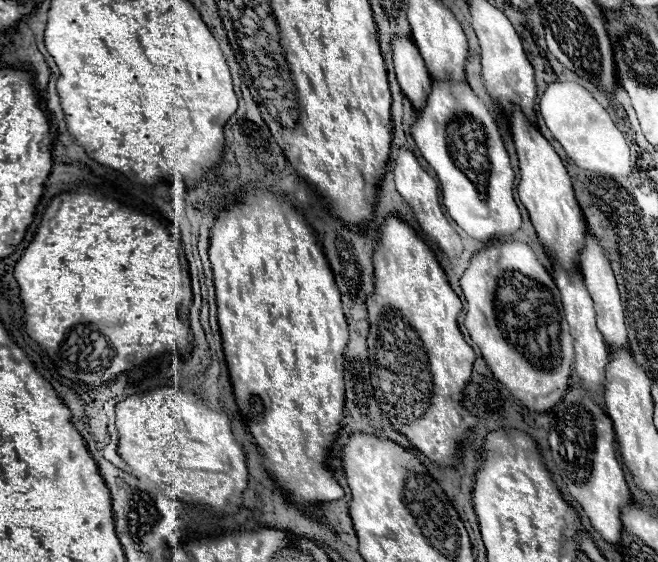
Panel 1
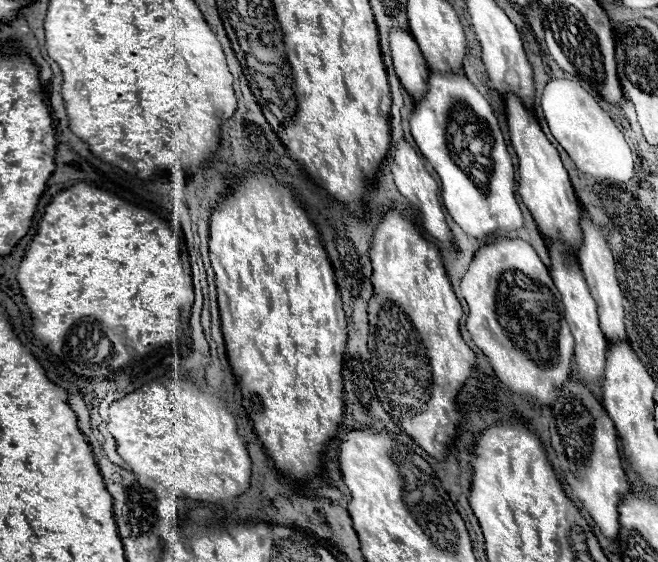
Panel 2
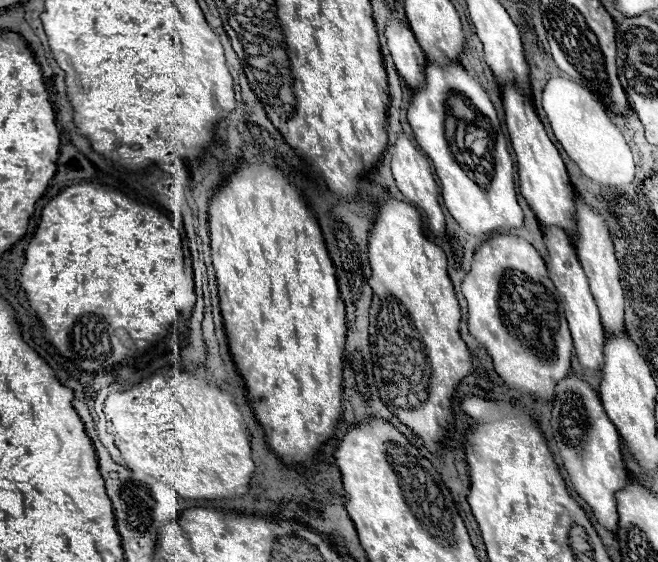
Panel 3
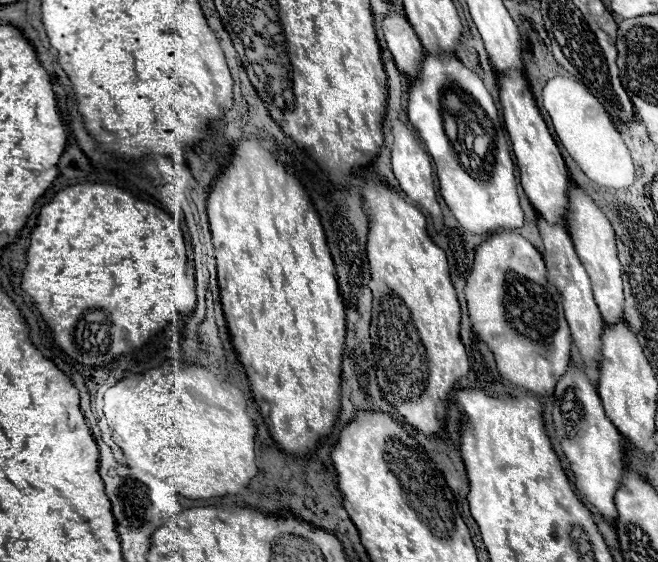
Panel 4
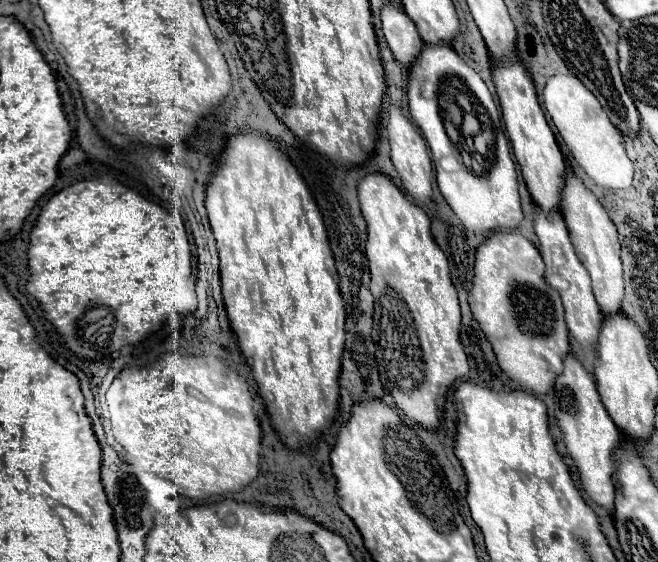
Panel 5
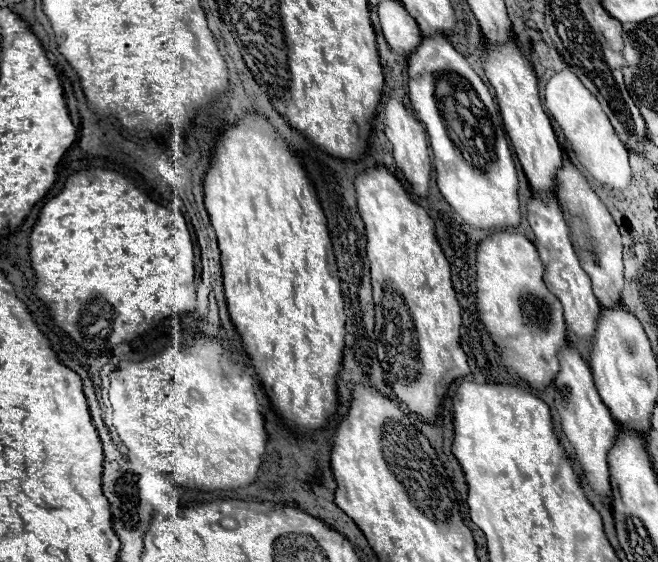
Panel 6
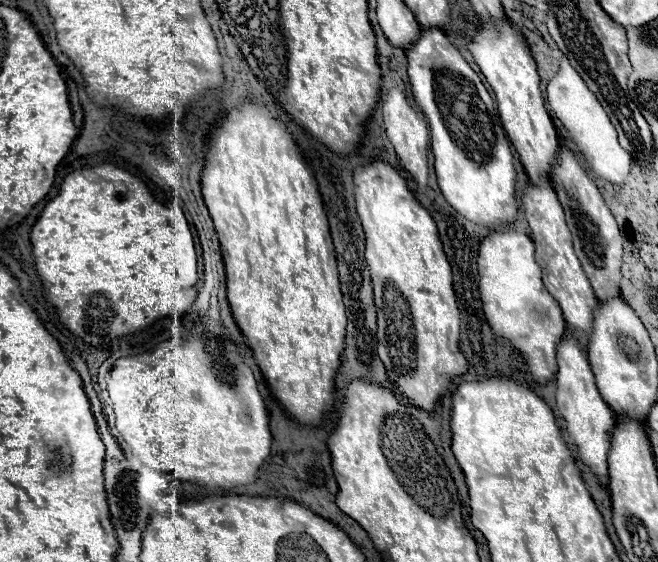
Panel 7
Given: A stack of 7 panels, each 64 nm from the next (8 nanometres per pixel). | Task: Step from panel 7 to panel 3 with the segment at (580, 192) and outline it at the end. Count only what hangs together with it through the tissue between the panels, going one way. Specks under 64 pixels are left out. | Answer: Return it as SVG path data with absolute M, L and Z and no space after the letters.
M576 196L576 222L578 222L578 238L574 242L578 260L588 276L592 296L600 308L600 318L604 320L604 330L608 334L620 334L624 332L624 294L618 278L618 260L614 256L614 246L608 234L606 222L584 204L580 196Z

